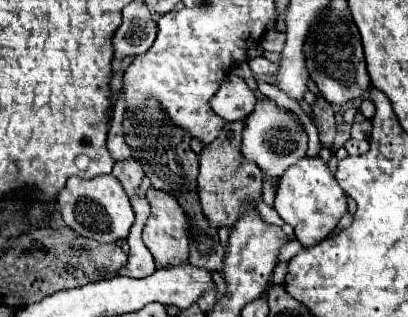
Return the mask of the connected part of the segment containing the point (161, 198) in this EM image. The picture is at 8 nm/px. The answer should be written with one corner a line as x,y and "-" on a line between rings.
153,187
147,191
147,199
151,205
151,215
143,227
143,243
151,251
157,269
171,269
185,263
189,259
189,223
185,211
173,195

